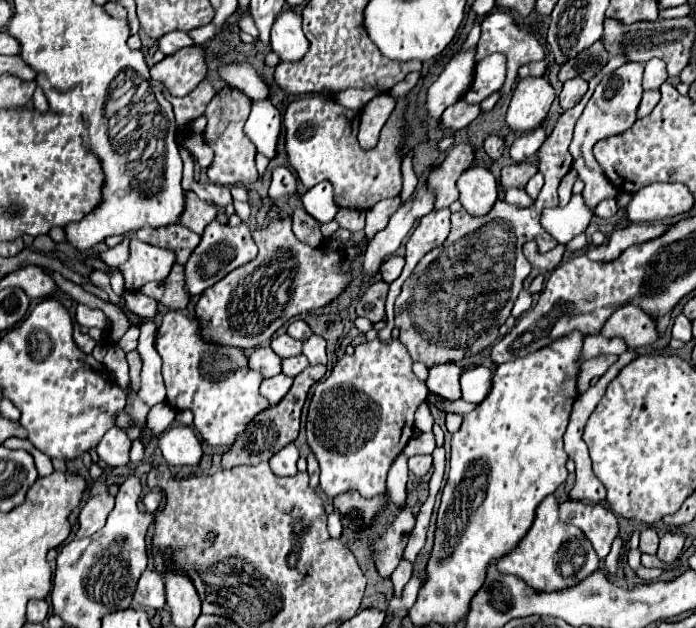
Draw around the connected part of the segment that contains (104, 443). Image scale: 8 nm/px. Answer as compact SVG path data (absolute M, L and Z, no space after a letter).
M112 427L102 439L96 449L100 461L106 467L118 467L118 465L128 465L128 451L130 451L130 439L126 437L124 431L118 427Z

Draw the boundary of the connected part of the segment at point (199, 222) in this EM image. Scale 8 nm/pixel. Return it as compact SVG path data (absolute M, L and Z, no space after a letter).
M186 191L186 205L178 219L180 225L188 227L191 231L202 235L204 227L216 217L216 207L212 203L204 203L196 197L194 191Z

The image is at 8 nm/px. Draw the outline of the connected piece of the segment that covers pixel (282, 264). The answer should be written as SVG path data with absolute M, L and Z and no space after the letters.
M274 219L266 229L252 231L258 255L230 271L224 279L208 287L208 291L202 291L194 303L194 313L200 333L208 343L240 347L244 351L266 345L294 315L302 315L330 303L354 279L354 271L344 265L342 251L322 255L320 247L300 243L292 235L290 225L290 219Z

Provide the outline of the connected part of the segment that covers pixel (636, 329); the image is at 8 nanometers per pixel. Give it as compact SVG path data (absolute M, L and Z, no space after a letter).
M638 307L616 309L602 327L602 335L624 339L628 343L628 349L646 347L658 339L656 323L648 315L638 311Z

